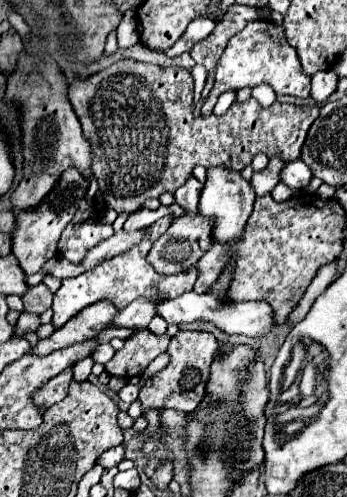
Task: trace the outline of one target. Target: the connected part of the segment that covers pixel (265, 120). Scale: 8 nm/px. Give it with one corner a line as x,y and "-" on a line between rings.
120,59
112,67
108,67
106,71
98,71
94,75
86,77
86,79
76,79
70,85
68,99
70,99
72,109
76,111
76,115
80,115
84,137
90,141
90,149
92,149
92,175
98,181
98,189
100,189
108,209
114,209
116,213
128,213
130,215
130,213
142,209
146,199
160,197
162,193
174,193
176,187
182,187
192,177
192,171
194,171
196,165
202,165
206,169
210,169
210,167
226,167
230,171
240,171
246,165
250,165
252,157
258,155
258,153
264,153
268,157
280,157
284,161
296,161
300,157
300,147
302,147
302,143
306,139
306,133
308,133
310,125
314,123
314,119
318,117
318,109
320,109
318,105
302,107
302,105
288,105
288,103
274,103
272,107
264,109
254,99
248,99
246,103
234,103
234,107
230,107
230,111
226,111
222,117
216,117
216,115
194,117
192,107
190,107
192,105
192,95
194,95
194,79
192,79
190,69
184,69
184,67
160,67
160,65
154,65
154,63
144,63
144,61
134,61
134,59

